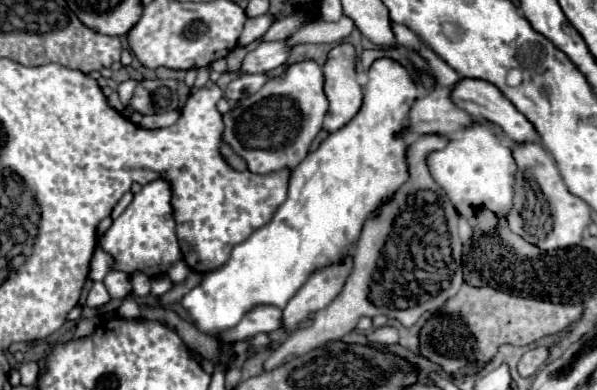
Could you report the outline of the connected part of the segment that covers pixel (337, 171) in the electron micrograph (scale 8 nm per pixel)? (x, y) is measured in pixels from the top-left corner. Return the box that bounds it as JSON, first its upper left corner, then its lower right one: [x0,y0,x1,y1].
[181,57,421,333]

